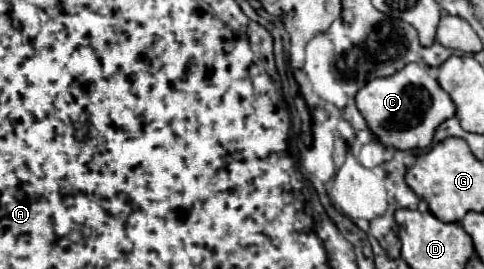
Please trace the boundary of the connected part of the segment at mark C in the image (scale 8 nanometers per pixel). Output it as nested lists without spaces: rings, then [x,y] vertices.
[[[408,64],[404,70],[388,78],[368,82],[362,90],[358,90],[356,106],[376,140],[394,150],[416,150],[430,146],[434,130],[456,112],[452,98],[440,88],[434,74],[420,64]]]

